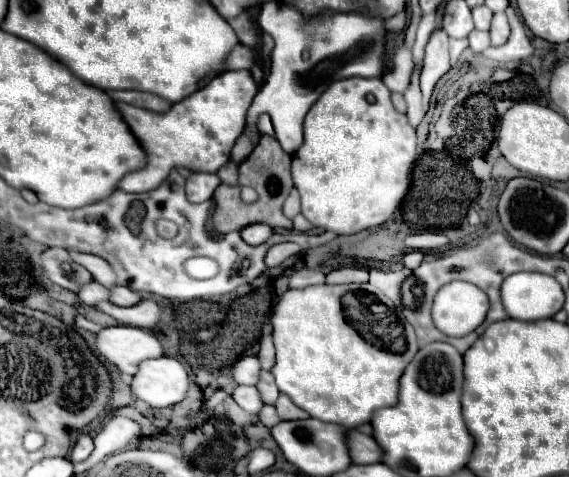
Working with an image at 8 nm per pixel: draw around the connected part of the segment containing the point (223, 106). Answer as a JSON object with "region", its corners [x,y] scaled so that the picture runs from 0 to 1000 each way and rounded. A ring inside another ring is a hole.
{"region":[[[418,147],[380,159],[362,184],[334,197],[285,239],[211,214],[207,226],[257,314],[260,344],[243,361],[221,365],[207,394],[218,403],[264,403],[295,373],[299,356],[327,352],[334,361],[373,365],[390,352],[404,335],[404,314],[432,264],[432,231],[450,193],[453,180],[443,155],[436,147]]]}

